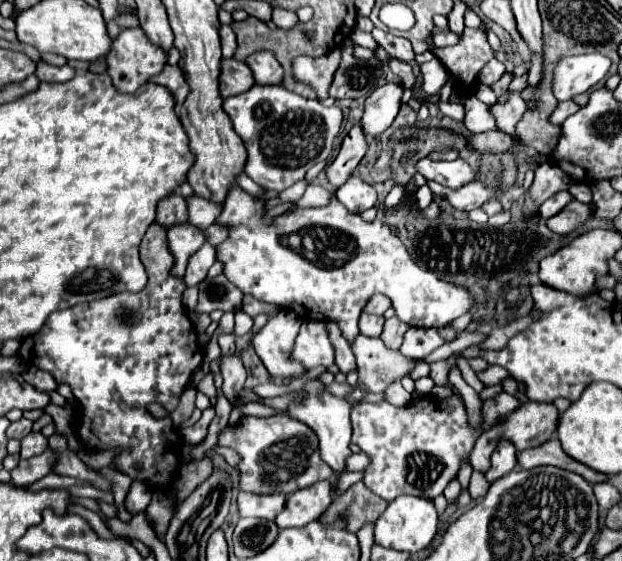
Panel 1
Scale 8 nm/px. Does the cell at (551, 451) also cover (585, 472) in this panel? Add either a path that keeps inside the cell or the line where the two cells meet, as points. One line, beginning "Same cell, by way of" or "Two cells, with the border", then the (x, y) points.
Same cell, by way of (568, 463)

